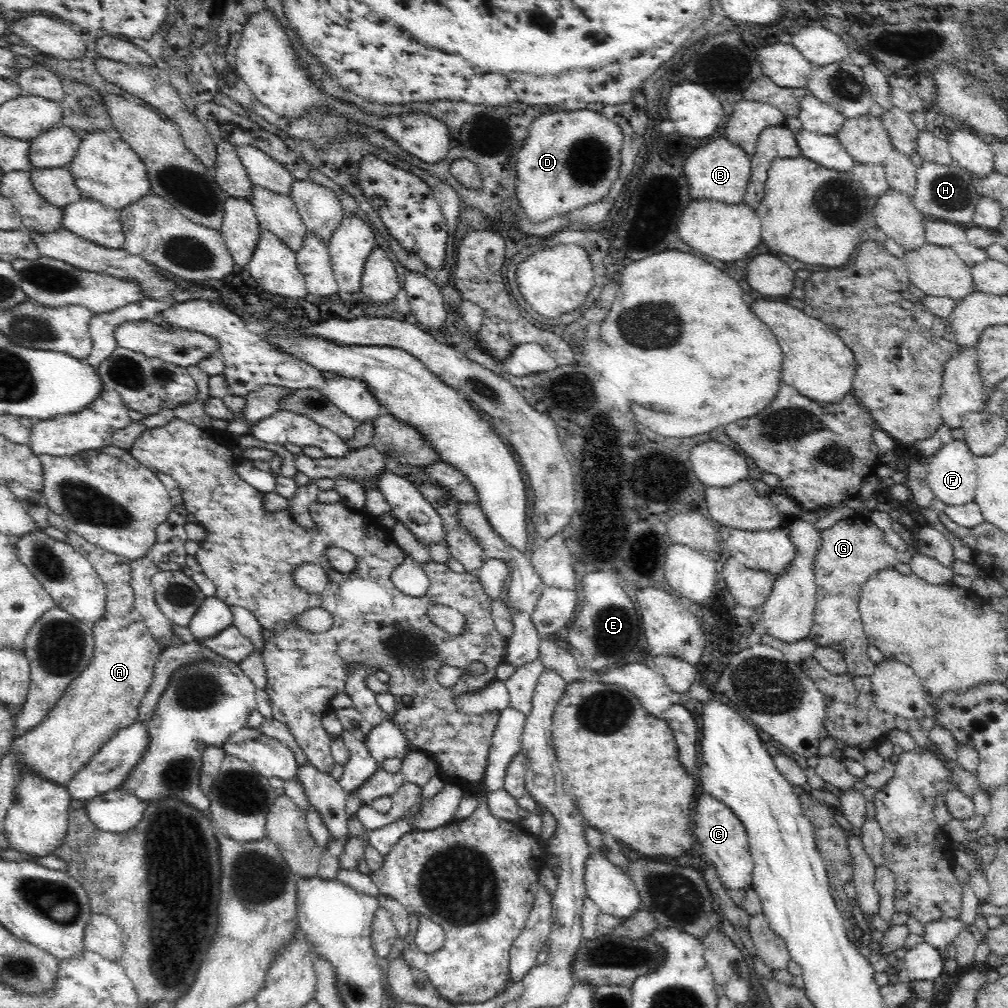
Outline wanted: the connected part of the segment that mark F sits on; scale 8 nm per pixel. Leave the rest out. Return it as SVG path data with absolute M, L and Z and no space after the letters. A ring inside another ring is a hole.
M953 439L952 442L941 446L927 460L929 472L927 483L932 492L944 504L958 506L972 502L977 488L977 467L974 454L967 445L967 442Z

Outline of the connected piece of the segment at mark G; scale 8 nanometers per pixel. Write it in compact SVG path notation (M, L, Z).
M857 513L836 522L832 527L821 531L822 546L814 559L817 599L812 628L804 639L814 641L816 646L830 647L838 643L847 672L852 677L870 676L876 662L869 655L869 640L859 613L859 596L864 583L881 570L894 570L898 564L909 564L917 553L914 537L904 533L904 527L894 527L906 543L904 551L898 551L884 538L884 533L870 521L868 516Z

